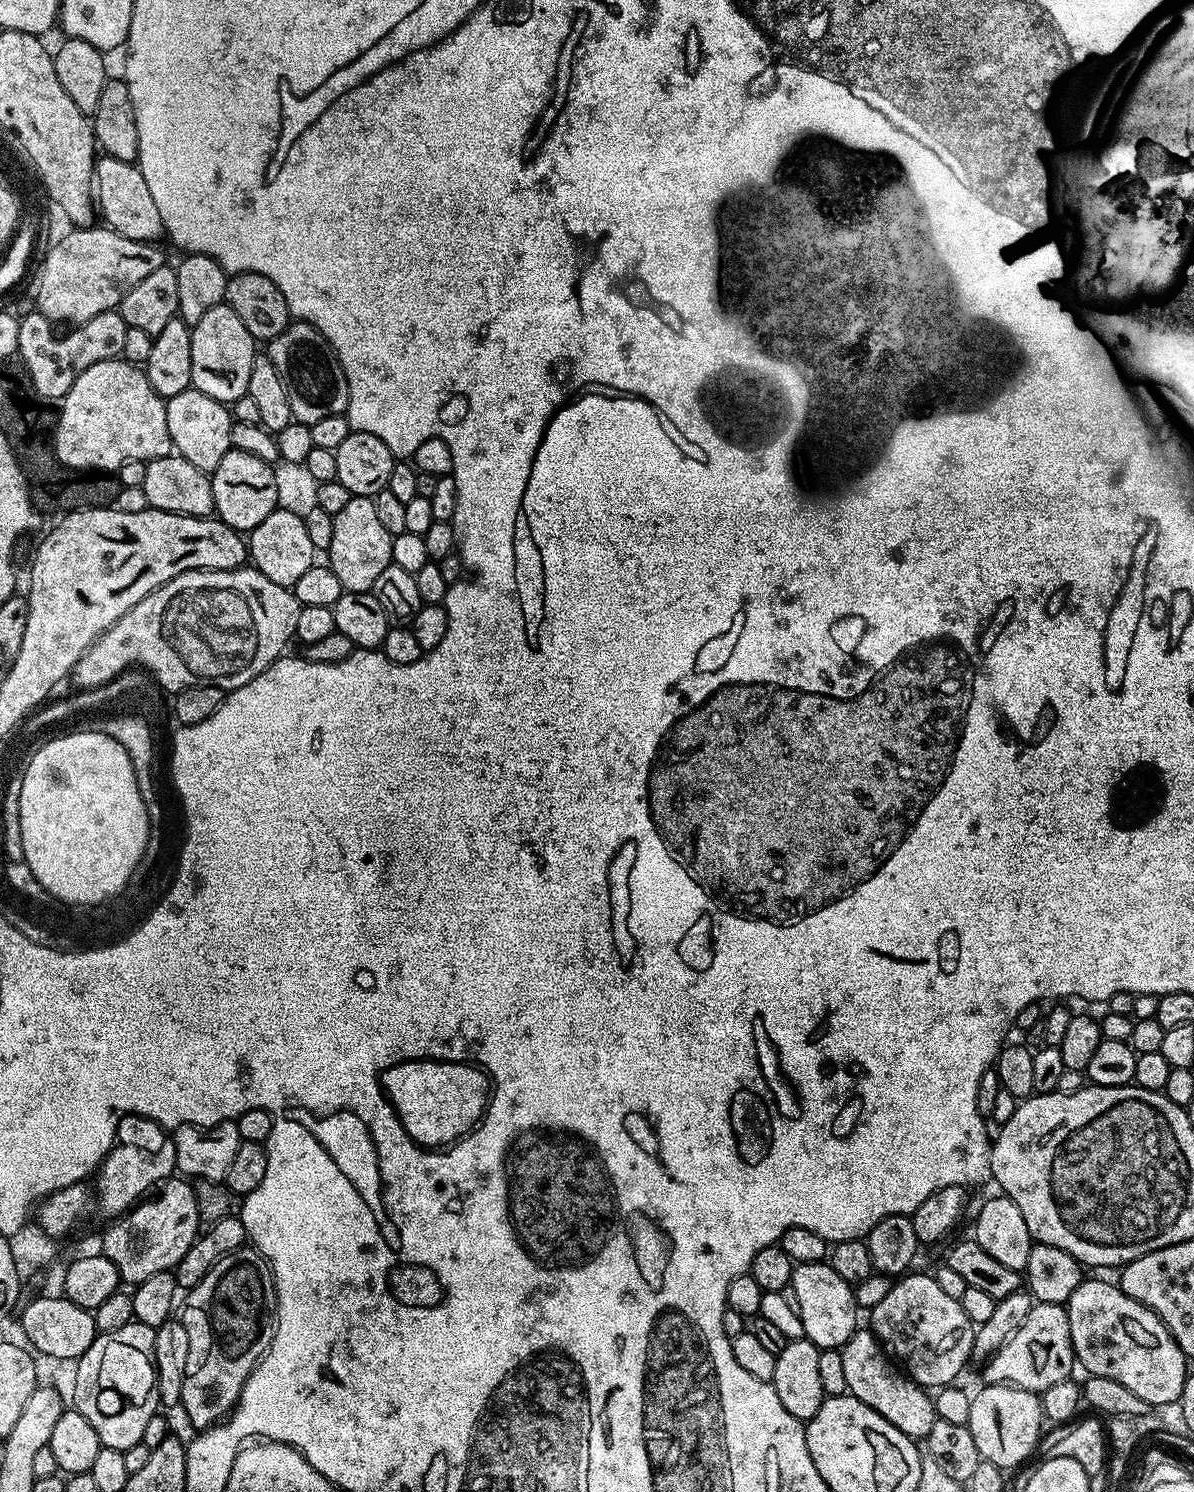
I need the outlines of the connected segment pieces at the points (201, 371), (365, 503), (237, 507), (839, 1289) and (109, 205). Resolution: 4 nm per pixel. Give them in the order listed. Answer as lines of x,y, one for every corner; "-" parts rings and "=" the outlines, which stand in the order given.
225,302
214,306
191,327
190,374
192,387
214,398
219,404
232,405
235,400
248,395
250,366
258,354
258,341
251,336
242,320
=
353,496
343,510
332,517
333,534
326,551
326,563
338,574
346,592
371,592
378,574
392,563
391,546
393,537
382,527
381,520
374,510
370,496
=
233,448
226,454
226,458
222,458
222,462
218,462
210,475
215,515
222,523
228,524
241,534
248,534
254,526
258,526
258,522
262,522
262,518
276,511
278,493
273,469
271,463
238,448
=
831,1263
797,1264
792,1270
790,1296
802,1318
806,1339
819,1349
841,1349
858,1330
856,1294
853,1285
834,1274
=
105,155
97,159
94,200
98,205
99,215
100,212
104,215
103,223
126,238
156,242
164,232
158,205
150,195
150,186
146,186
146,178
131,160
119,160

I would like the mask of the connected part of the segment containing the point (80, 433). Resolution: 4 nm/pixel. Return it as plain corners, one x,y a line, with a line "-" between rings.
123,358
98,362
94,366
90,366
90,370
85,370
84,373
78,374
78,382
74,382
74,386
70,386
70,390
65,394
62,403
59,405
58,419
54,429
54,443
56,446
56,456
64,463
64,466
77,470
117,470
127,460
157,460
163,456
173,455
174,452
170,430
166,430
165,397
158,395
154,390
154,386
150,386
148,376
144,373
143,367
130,364

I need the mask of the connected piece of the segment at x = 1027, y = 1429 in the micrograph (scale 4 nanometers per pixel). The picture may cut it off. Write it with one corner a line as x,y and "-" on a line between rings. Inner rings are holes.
984,1384
980,1393
972,1396
968,1429
974,1434
982,1460
994,1462
1005,1470
1016,1468
1028,1455
1037,1451
1042,1439
1040,1427
1045,1427
1044,1411
1037,1393
1016,1388
1013,1384

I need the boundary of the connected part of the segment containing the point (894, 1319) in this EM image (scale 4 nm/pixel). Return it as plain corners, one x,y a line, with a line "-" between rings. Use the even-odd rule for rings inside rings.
932,1274
912,1275
899,1277
890,1294
870,1309
870,1331
917,1384
928,1390
939,1390
951,1385
955,1381
952,1379
970,1364
976,1328
970,1318
966,1318
960,1302
950,1298

